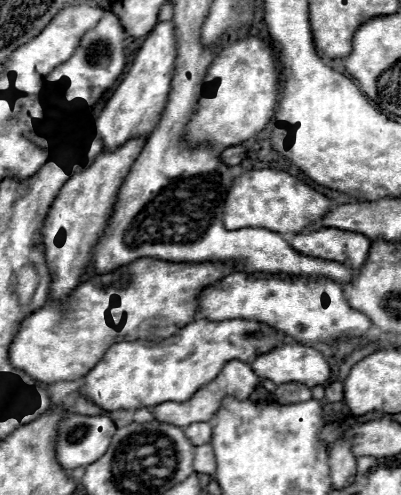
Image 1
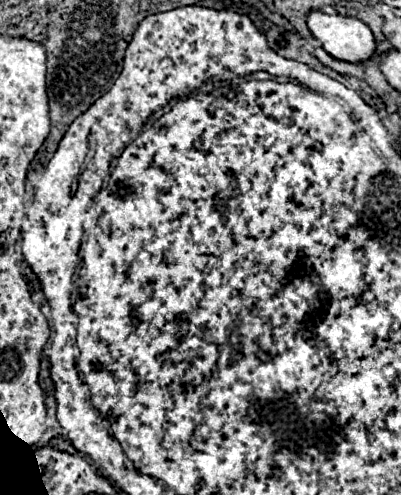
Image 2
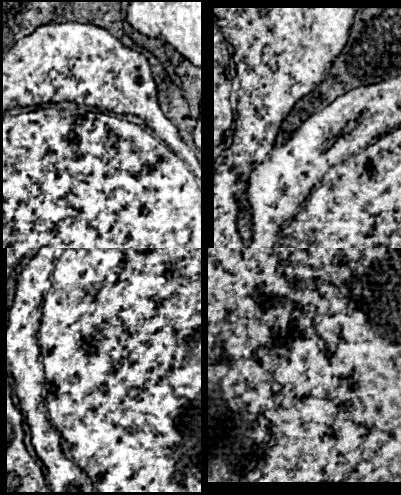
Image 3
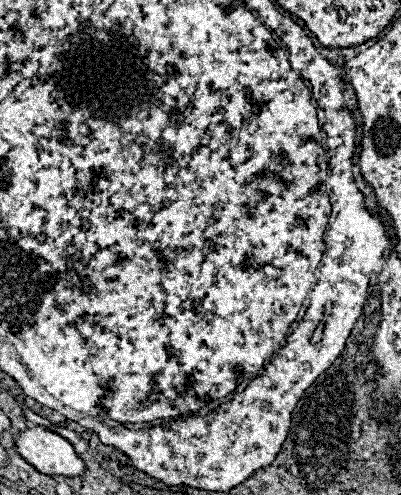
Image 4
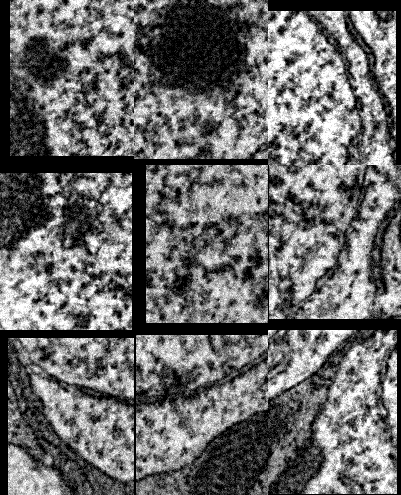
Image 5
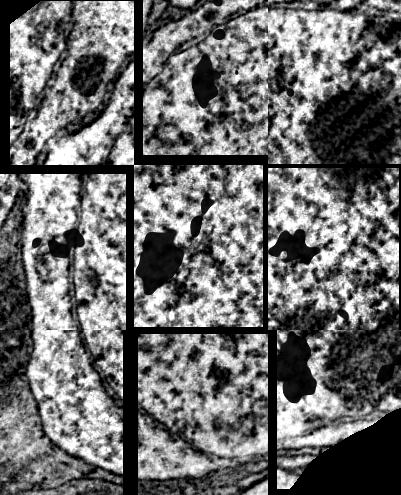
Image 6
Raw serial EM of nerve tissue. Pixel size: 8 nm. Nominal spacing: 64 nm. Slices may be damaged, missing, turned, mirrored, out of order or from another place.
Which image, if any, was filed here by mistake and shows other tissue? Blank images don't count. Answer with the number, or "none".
1

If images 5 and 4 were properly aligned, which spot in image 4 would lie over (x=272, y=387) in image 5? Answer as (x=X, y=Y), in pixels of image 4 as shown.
(x=331, y=339)

